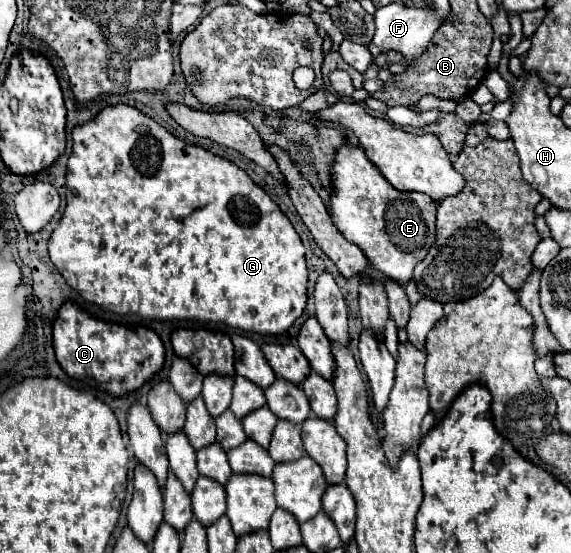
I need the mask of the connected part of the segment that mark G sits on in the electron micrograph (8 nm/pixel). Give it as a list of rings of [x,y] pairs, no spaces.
[[[127,105],[105,107],[93,121],[73,129],[73,153],[67,161],[67,207],[59,227],[49,239],[49,257],[67,281],[67,285],[75,289],[87,303],[117,315],[137,315],[141,319],[157,321],[191,319],[199,323],[223,323],[247,333],[281,335],[303,315],[307,307],[309,277],[305,265],[305,247],[277,203],[273,203],[271,197],[231,161],[179,141],[151,117]]]

